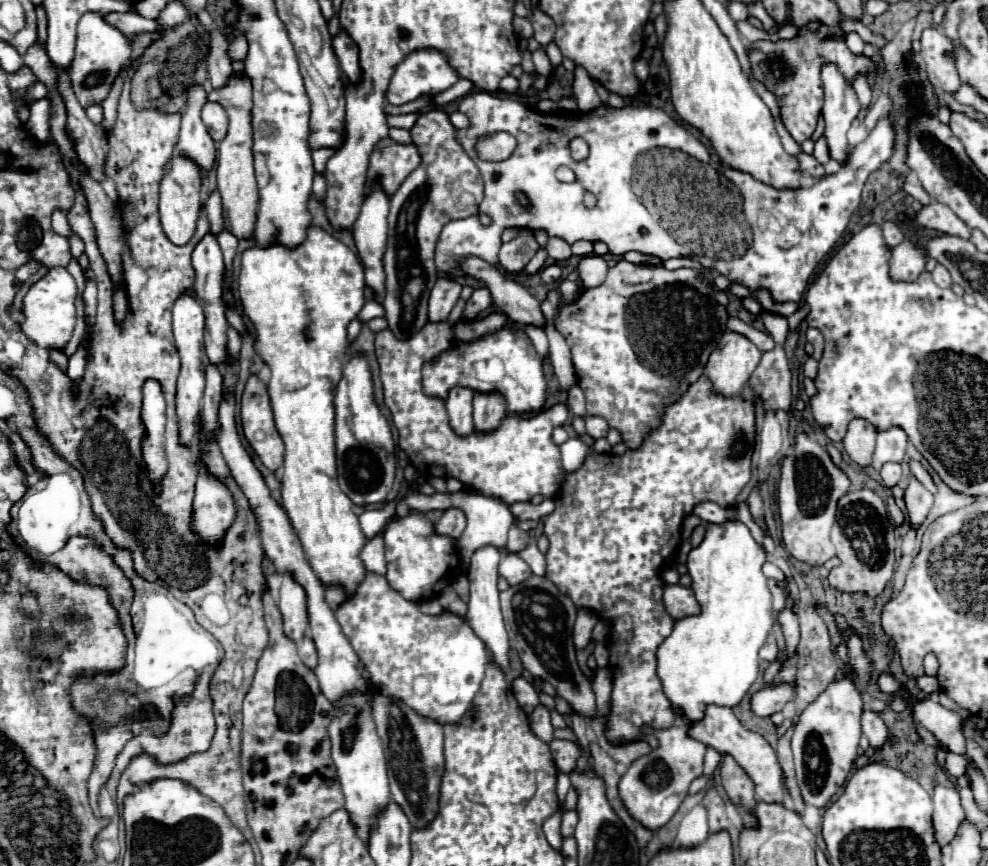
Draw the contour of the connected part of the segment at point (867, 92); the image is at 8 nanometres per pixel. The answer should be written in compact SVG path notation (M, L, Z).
M859 72L859 74L855 76L853 88L855 88L857 96L859 96L861 106L863 106L863 108L867 108L867 106L869 106L869 102L871 102L871 88L869 88L869 84L867 84L867 76L865 76L863 72Z

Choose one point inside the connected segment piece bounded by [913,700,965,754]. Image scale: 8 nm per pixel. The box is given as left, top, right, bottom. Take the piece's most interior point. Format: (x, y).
(946, 725)

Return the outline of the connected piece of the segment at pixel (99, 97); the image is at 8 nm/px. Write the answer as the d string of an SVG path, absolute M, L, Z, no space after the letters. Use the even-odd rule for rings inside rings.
M87 12L77 26L77 46L75 58L71 64L71 84L73 92L83 108L103 102L113 82L119 78L121 70L133 60L133 36L127 36L119 28L105 22L105 16L99 12Z

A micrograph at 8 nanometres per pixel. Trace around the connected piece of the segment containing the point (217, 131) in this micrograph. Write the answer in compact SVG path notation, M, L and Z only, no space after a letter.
M207 102L207 108L203 108L203 122L205 122L205 126L207 126L207 130L215 142L221 142L225 138L229 118L227 118L221 104Z

